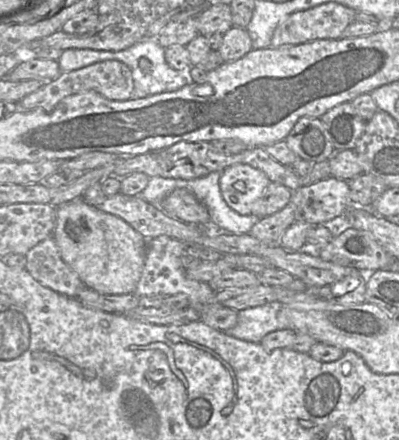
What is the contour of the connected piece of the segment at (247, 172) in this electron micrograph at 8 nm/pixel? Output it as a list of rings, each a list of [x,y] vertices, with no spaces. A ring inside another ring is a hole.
[[[233,164],[220,176],[220,190],[226,204],[240,215],[250,215],[253,204],[262,197],[270,180],[248,164]]]

